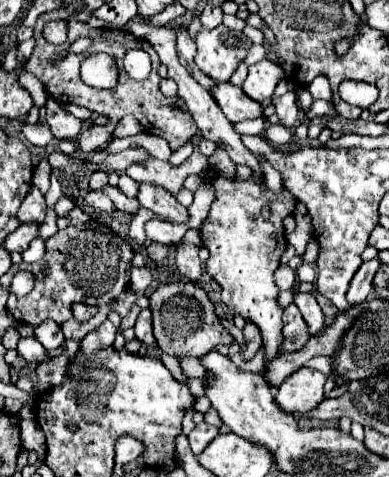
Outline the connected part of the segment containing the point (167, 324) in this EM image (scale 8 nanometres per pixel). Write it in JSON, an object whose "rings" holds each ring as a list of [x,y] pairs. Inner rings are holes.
{"rings":[[[150,296],[150,310],[154,322],[154,336],[158,346],[172,356],[204,356],[218,344],[232,344],[230,332],[220,326],[210,300],[196,300],[196,296],[170,296],[172,300],[158,300]],[[176,298],[176,300],[174,300]]]}

